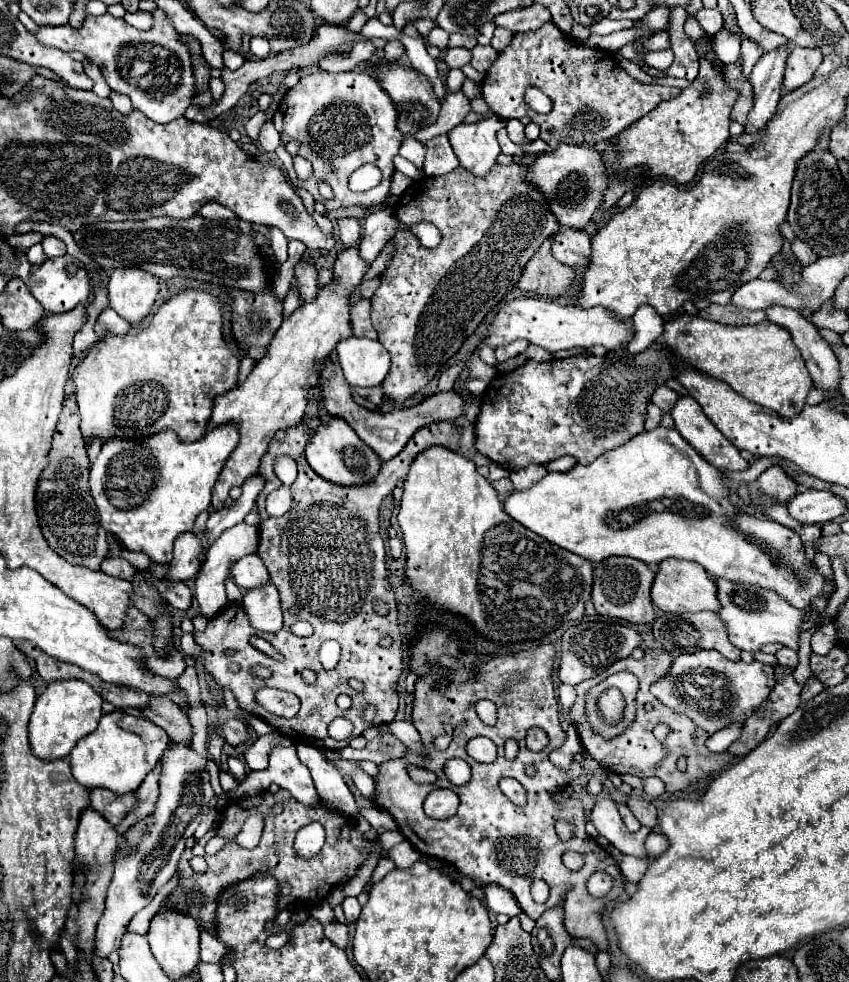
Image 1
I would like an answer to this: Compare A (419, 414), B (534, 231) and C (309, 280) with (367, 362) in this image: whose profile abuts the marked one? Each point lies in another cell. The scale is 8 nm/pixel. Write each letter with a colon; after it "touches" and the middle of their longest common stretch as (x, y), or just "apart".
A: touches (342, 374)
B: touches (389, 358)
C: apart

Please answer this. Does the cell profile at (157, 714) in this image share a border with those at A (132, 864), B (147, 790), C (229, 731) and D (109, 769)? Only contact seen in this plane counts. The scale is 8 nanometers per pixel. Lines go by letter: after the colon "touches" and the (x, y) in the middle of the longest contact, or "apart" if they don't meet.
A: touches (180, 742)
B: apart
C: apart
D: touches (160, 727)

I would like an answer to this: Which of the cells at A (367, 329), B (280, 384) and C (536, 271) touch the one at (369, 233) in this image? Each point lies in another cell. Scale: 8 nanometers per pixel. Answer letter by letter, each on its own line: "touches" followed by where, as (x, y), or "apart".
A: apart
B: touches (362, 257)
C: apart

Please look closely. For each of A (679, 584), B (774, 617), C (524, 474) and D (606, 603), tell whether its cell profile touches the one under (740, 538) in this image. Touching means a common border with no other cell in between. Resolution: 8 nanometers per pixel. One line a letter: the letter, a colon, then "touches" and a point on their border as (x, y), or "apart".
A: touches (690, 561)
B: touches (765, 588)
C: touches (532, 484)
D: touches (628, 557)

